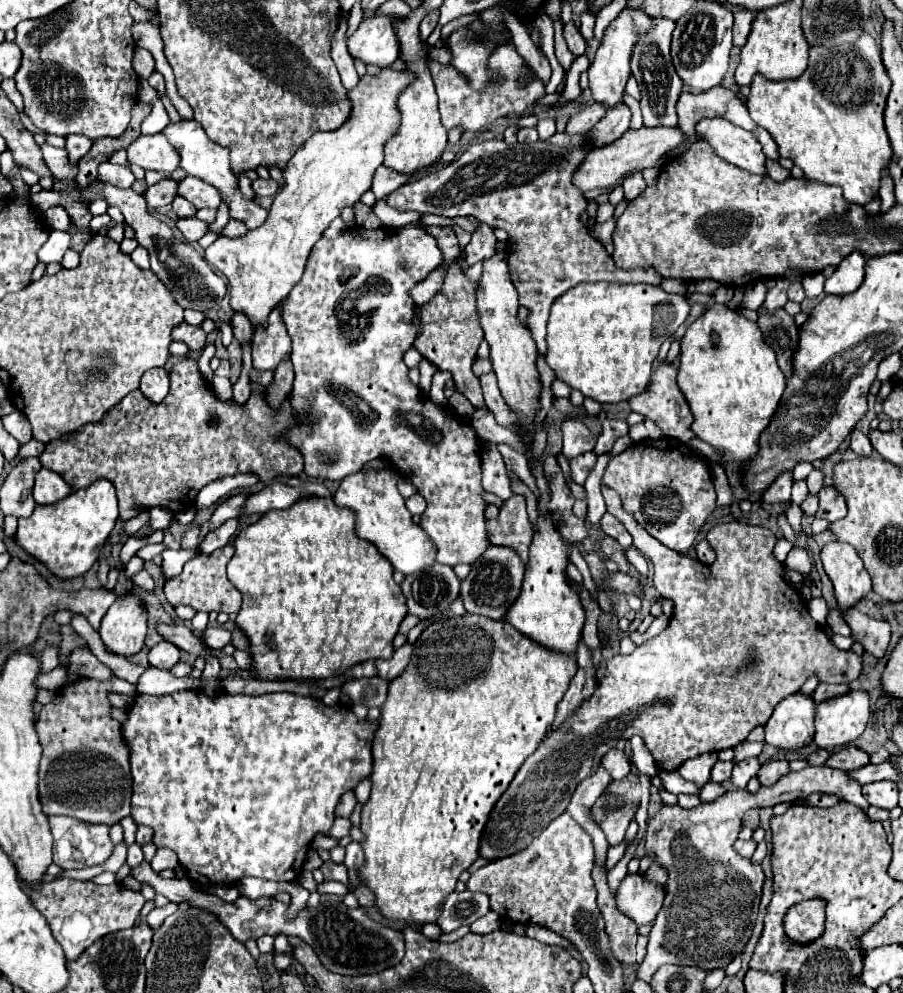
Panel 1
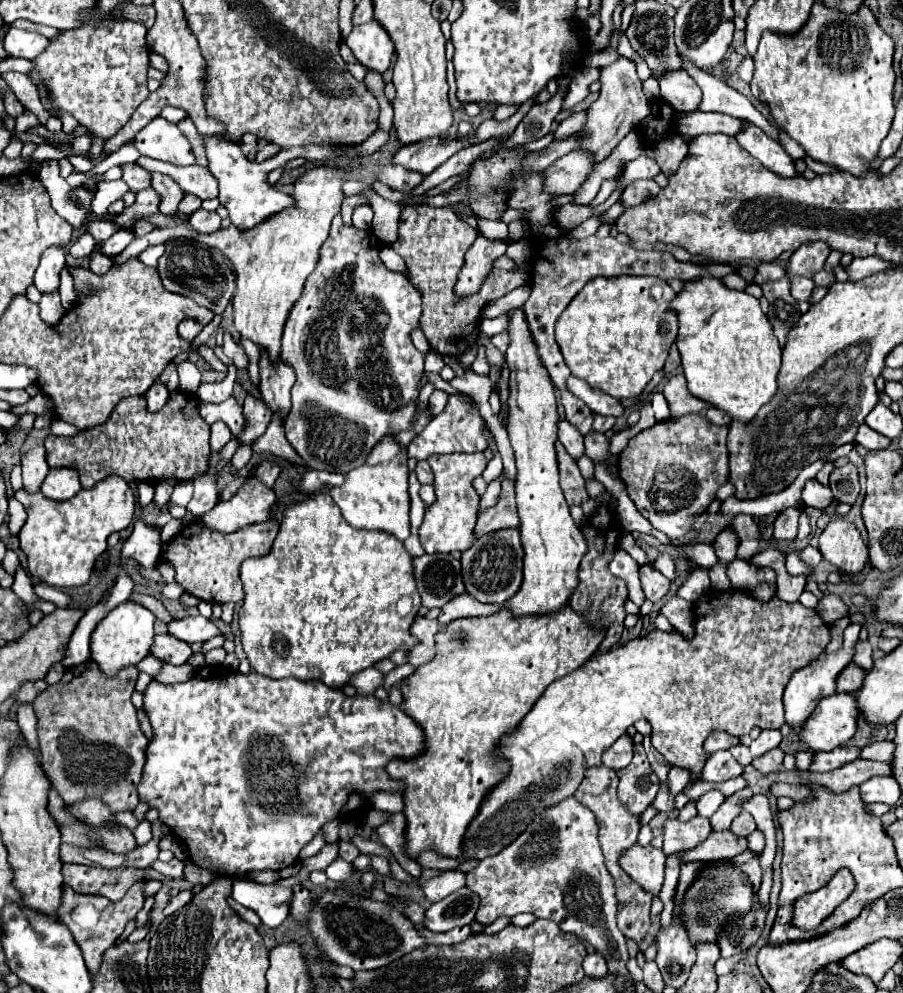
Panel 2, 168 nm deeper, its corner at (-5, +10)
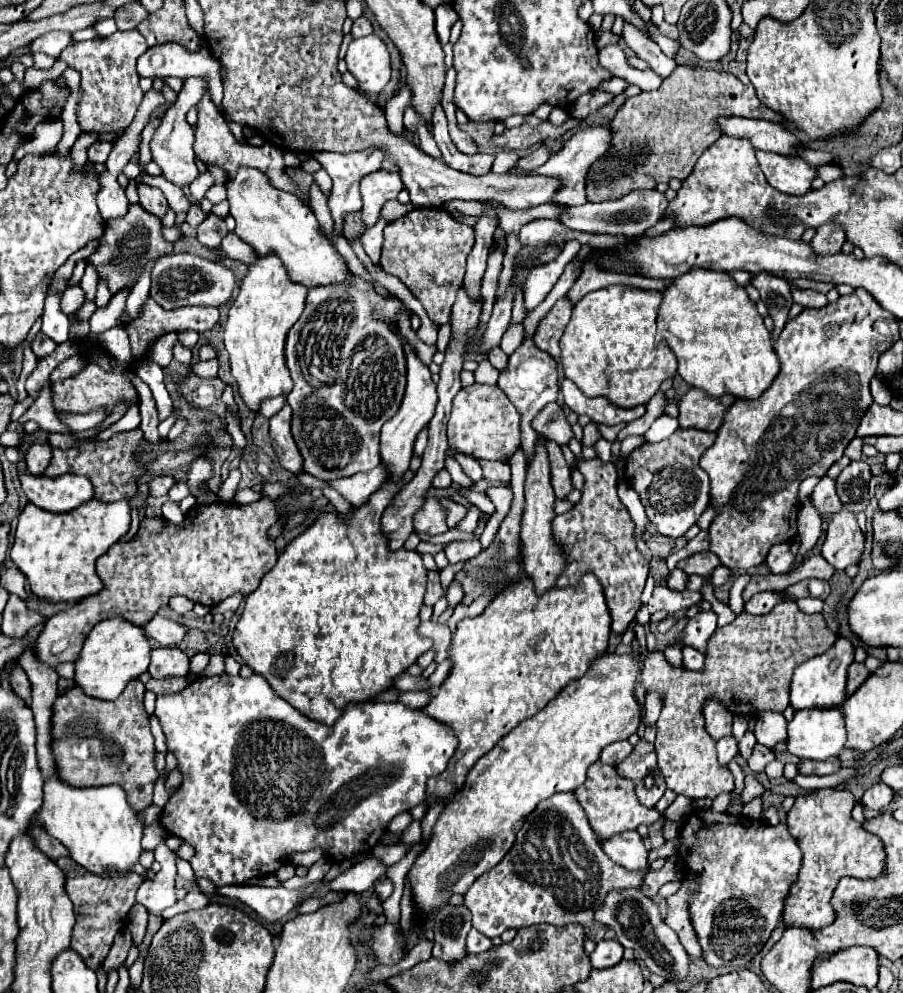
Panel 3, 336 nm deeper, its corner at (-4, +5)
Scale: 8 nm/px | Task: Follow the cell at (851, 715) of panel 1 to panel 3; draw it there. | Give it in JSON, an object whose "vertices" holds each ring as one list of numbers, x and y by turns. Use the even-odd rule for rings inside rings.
{"vertices":[[840,709,796,711,788,723,786,747,800,759,836,757,846,743,844,717]]}

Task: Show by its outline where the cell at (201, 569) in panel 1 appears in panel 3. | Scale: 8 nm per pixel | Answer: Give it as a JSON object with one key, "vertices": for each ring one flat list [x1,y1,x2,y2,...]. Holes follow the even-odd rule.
{"vertices":[[270,497,248,505,222,501,196,505,180,525,168,523,160,515,144,515,138,533,130,541,114,545,98,559,96,567,104,589,48,619,36,643,36,657,50,667,66,661,74,663,96,623,118,615,134,625,142,625,160,607,168,605,168,599,174,595,216,607,236,591,244,595,252,593,278,559,274,541,268,539,268,529,276,521,278,515]]}

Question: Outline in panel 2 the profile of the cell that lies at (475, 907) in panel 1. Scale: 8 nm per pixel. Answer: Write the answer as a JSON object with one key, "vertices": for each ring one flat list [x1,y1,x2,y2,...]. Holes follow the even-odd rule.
{"vertices":[[463,886,443,900,431,904,431,908,425,912,425,926,431,932,447,932,457,926,467,926,475,920,479,906,479,896]]}

